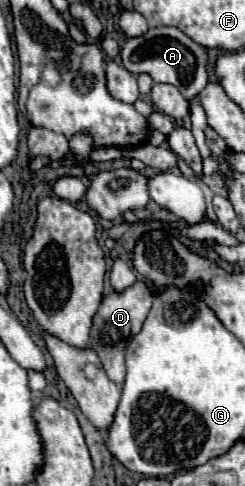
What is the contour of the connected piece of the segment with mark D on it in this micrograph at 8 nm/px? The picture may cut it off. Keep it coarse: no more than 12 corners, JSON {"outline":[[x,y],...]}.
{"outline":[[144,282],[110,292],[94,316],[90,348],[124,384],[126,346],[154,298]]}

